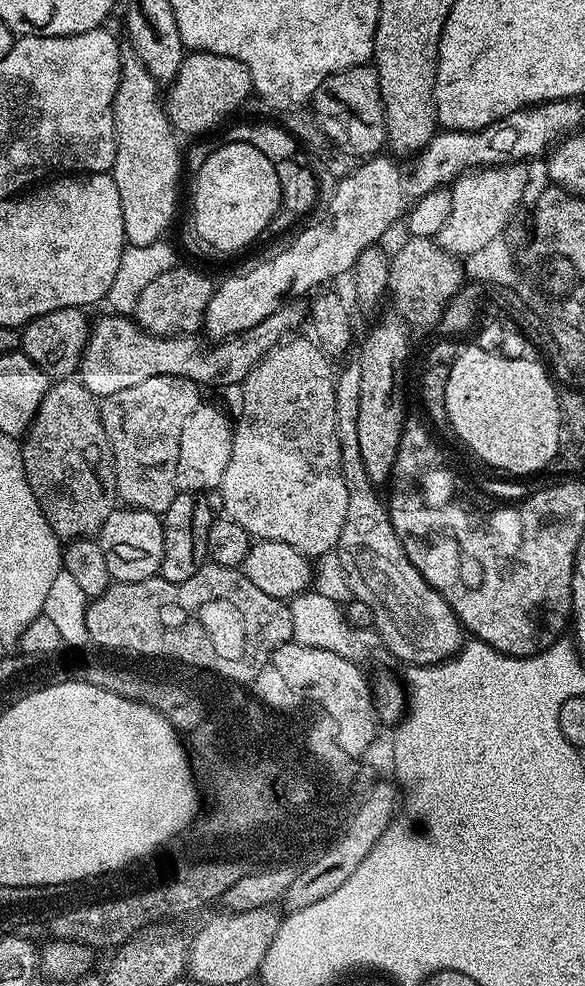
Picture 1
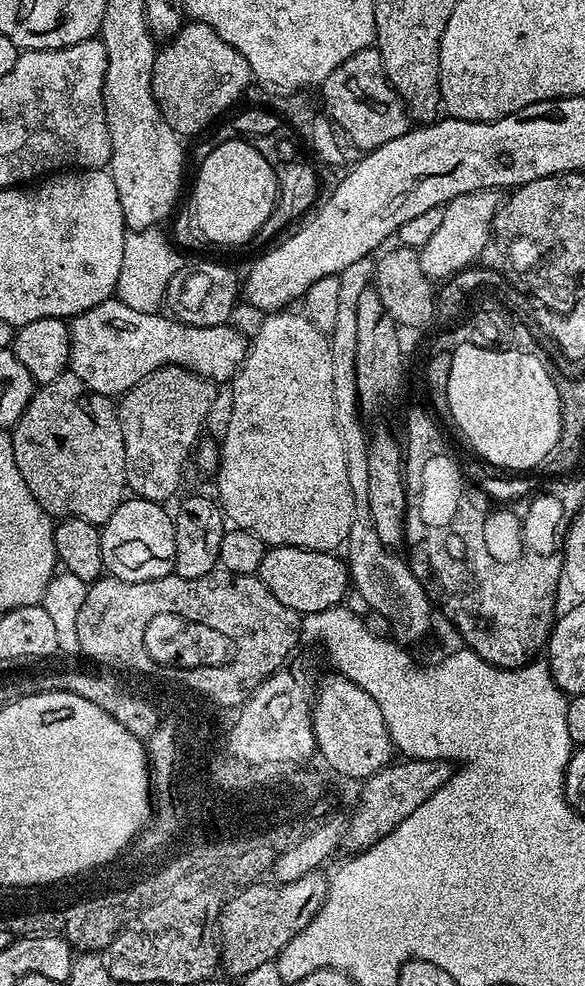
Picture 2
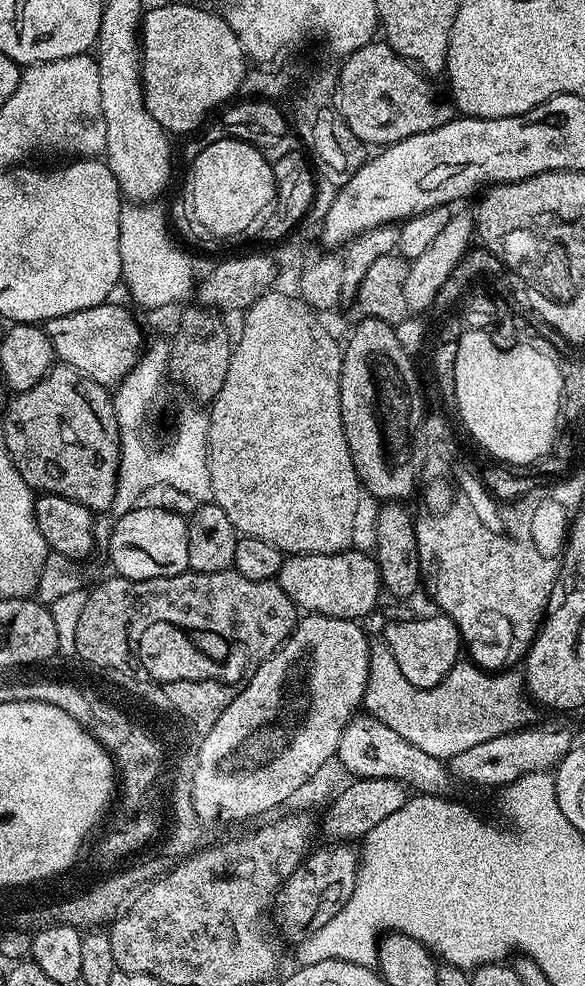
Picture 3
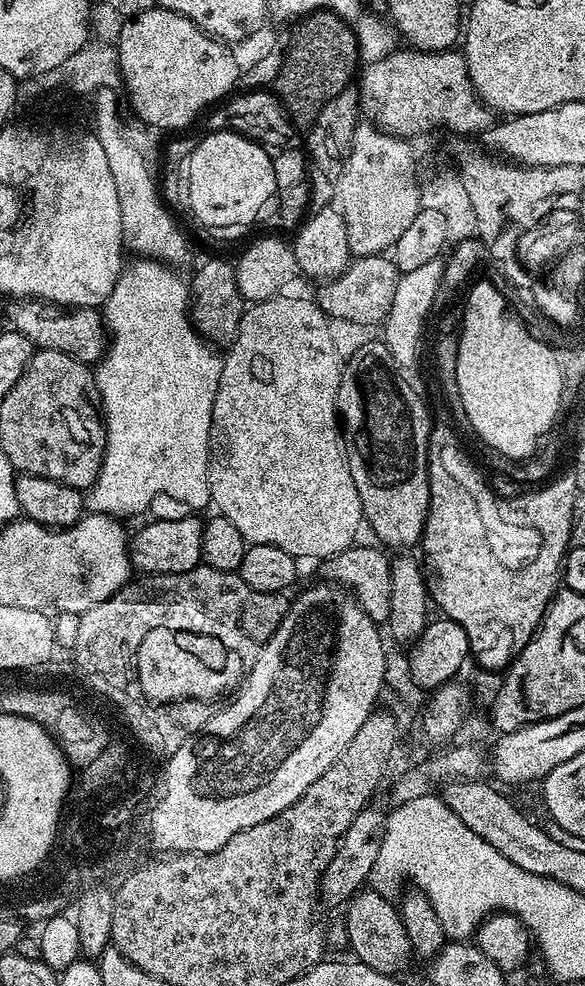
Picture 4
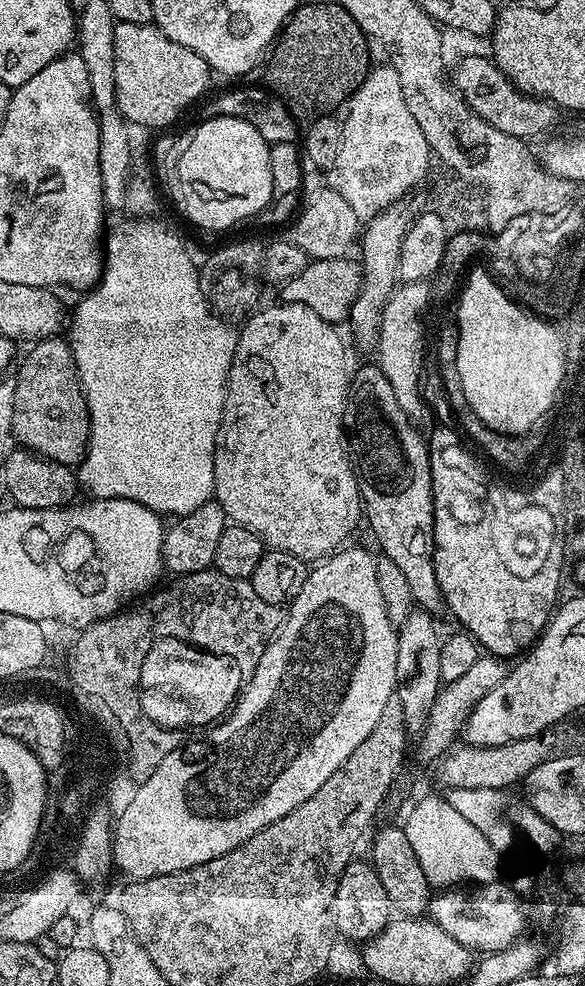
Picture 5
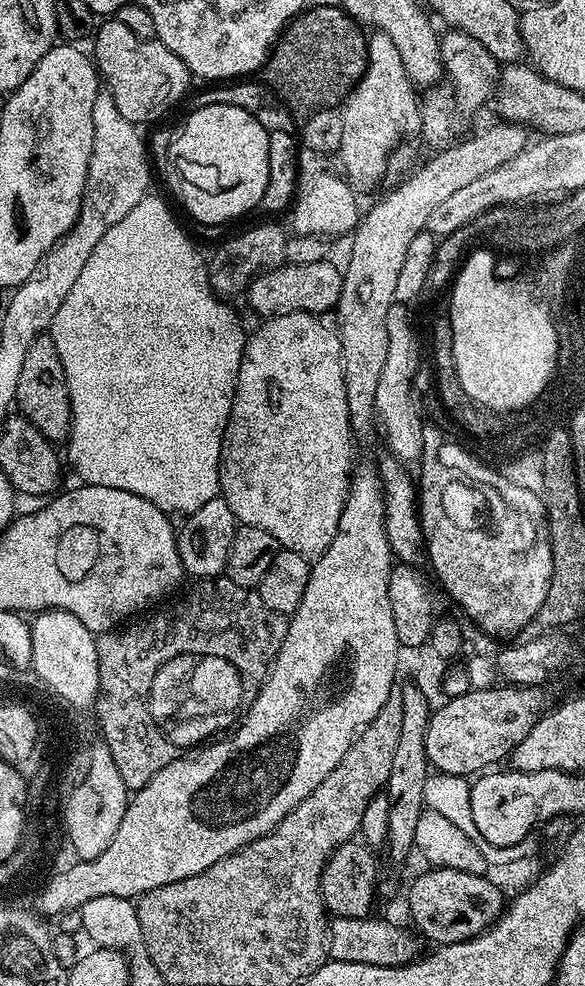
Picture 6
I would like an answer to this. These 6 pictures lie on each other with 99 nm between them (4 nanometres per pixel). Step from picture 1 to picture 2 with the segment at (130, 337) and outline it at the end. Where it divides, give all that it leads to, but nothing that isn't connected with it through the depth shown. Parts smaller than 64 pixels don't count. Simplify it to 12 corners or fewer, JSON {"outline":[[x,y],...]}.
{"outline":[[109,298],[71,317],[71,375],[119,398],[160,368],[228,382],[250,340]]}

